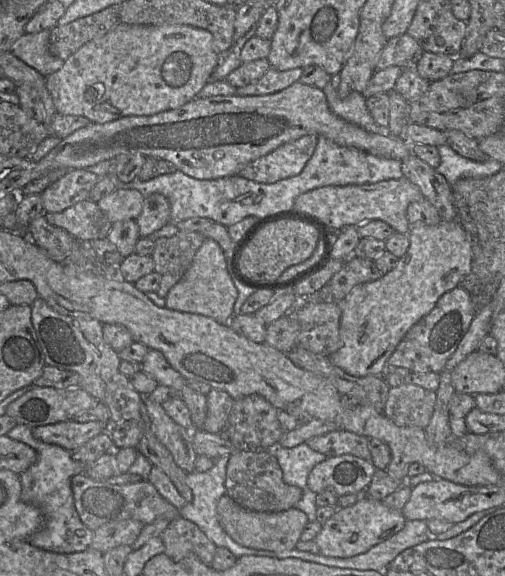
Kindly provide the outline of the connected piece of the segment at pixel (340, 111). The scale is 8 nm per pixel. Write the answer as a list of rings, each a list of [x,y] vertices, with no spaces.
[[[336,77],[323,88],[326,95],[328,107],[336,116],[355,124],[368,132],[390,135],[388,127],[383,127],[375,123],[370,115],[366,98],[362,93],[351,92],[348,96],[341,98],[337,92]]]

